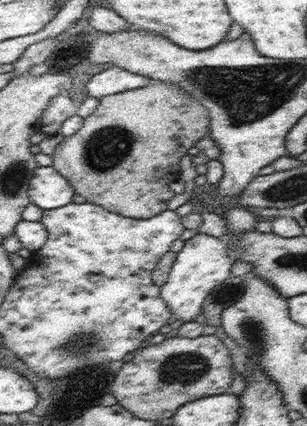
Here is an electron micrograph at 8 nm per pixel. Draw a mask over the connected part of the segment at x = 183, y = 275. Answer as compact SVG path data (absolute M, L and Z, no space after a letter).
M197 233L185 240L182 250L177 252L169 277L161 286L161 297L166 301L172 315L180 322L194 321L202 313L203 302L208 293L231 275L230 269L235 259L229 255L227 245L223 238Z

